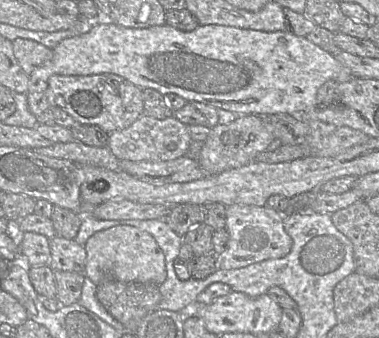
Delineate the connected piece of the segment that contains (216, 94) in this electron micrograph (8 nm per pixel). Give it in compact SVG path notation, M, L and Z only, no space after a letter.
M98 19L87 32L62 40L52 51L52 59L29 76L28 92L45 92L49 78L55 74L88 76L113 73L141 89L153 88L162 95L174 93L187 102L205 103L237 115L290 114L302 119L302 113L314 105L317 91L324 83L329 80L345 82L352 78L352 73L333 54L306 37L287 31L264 32L216 24L199 25L193 31L184 32L167 24L138 29Z

